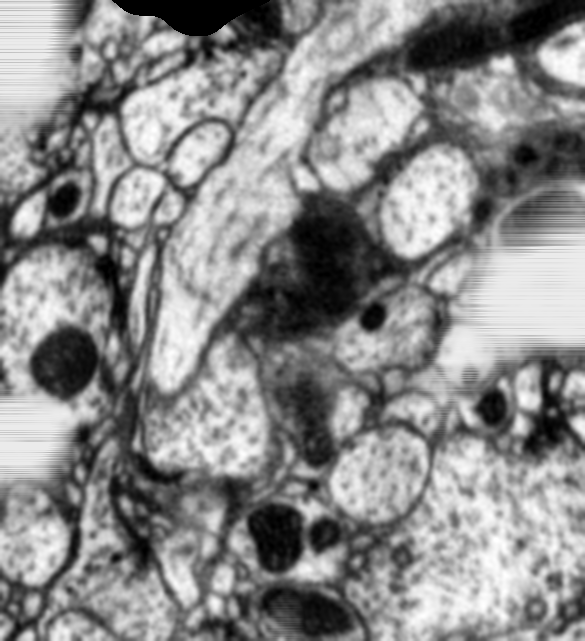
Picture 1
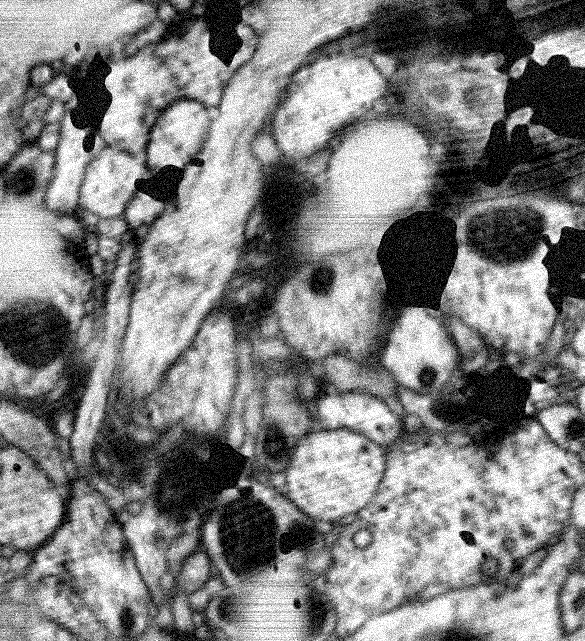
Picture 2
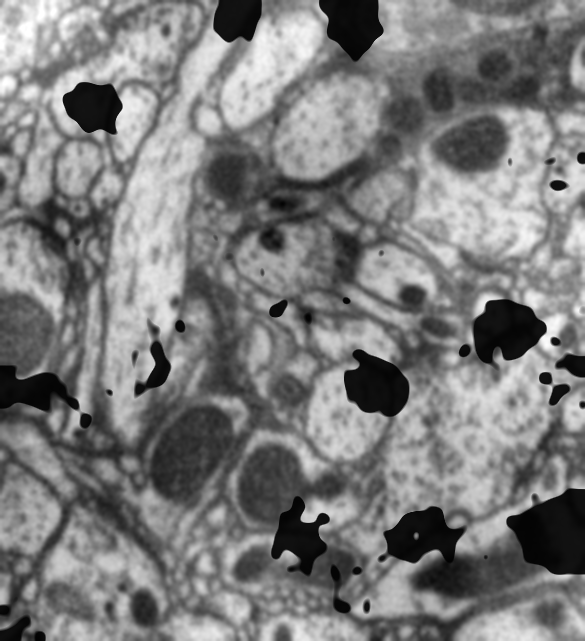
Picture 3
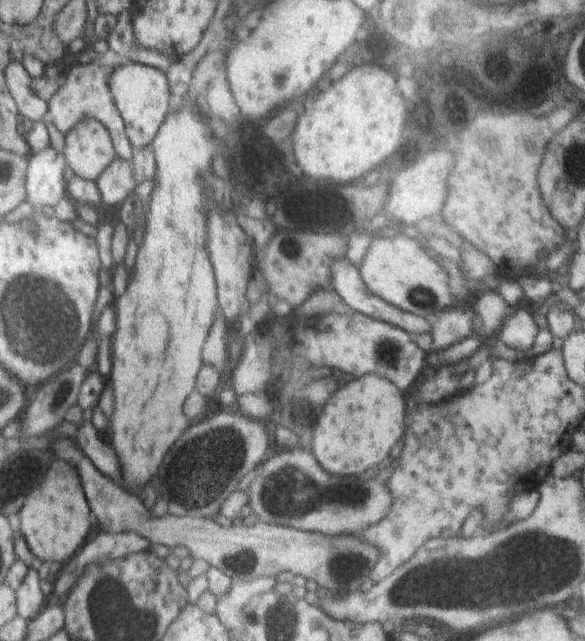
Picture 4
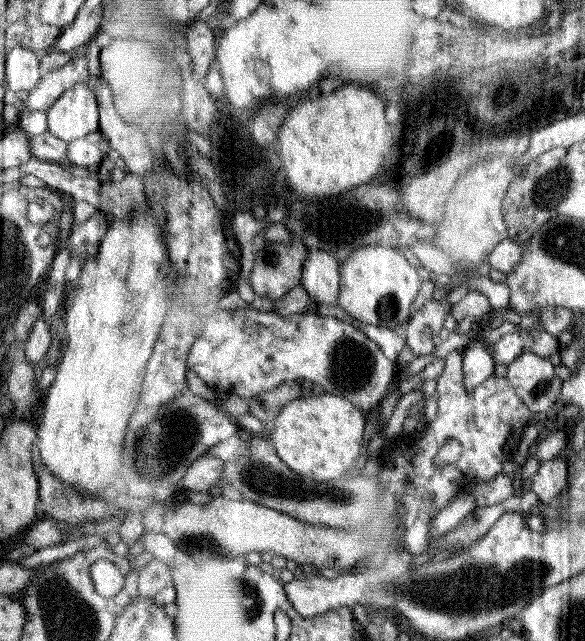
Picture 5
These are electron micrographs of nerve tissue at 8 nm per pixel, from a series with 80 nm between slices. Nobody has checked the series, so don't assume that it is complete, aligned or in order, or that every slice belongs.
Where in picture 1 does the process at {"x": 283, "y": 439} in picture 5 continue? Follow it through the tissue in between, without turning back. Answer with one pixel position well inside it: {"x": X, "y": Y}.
{"x": 380, "y": 473}

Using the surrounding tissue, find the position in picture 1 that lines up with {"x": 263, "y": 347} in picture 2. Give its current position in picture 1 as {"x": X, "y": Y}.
{"x": 300, "y": 377}

